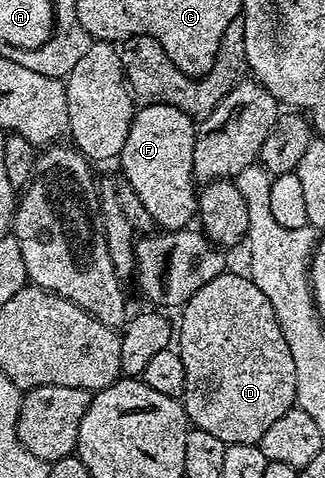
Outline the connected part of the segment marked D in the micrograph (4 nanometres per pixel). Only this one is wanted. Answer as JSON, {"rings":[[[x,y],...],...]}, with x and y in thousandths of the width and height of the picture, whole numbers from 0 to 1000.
{"rings":[[[695,565],[671,582],[655,582],[560,638],[551,655],[566,676],[566,722],[548,734],[560,766],[572,766],[572,808],[560,843],[588,893],[618,895],[683,916],[705,929],[797,929],[806,908],[831,900],[840,883],[855,883],[911,845],[911,768],[905,741],[880,724],[868,682],[843,657],[843,640],[806,607],[760,575],[735,577]]]}

